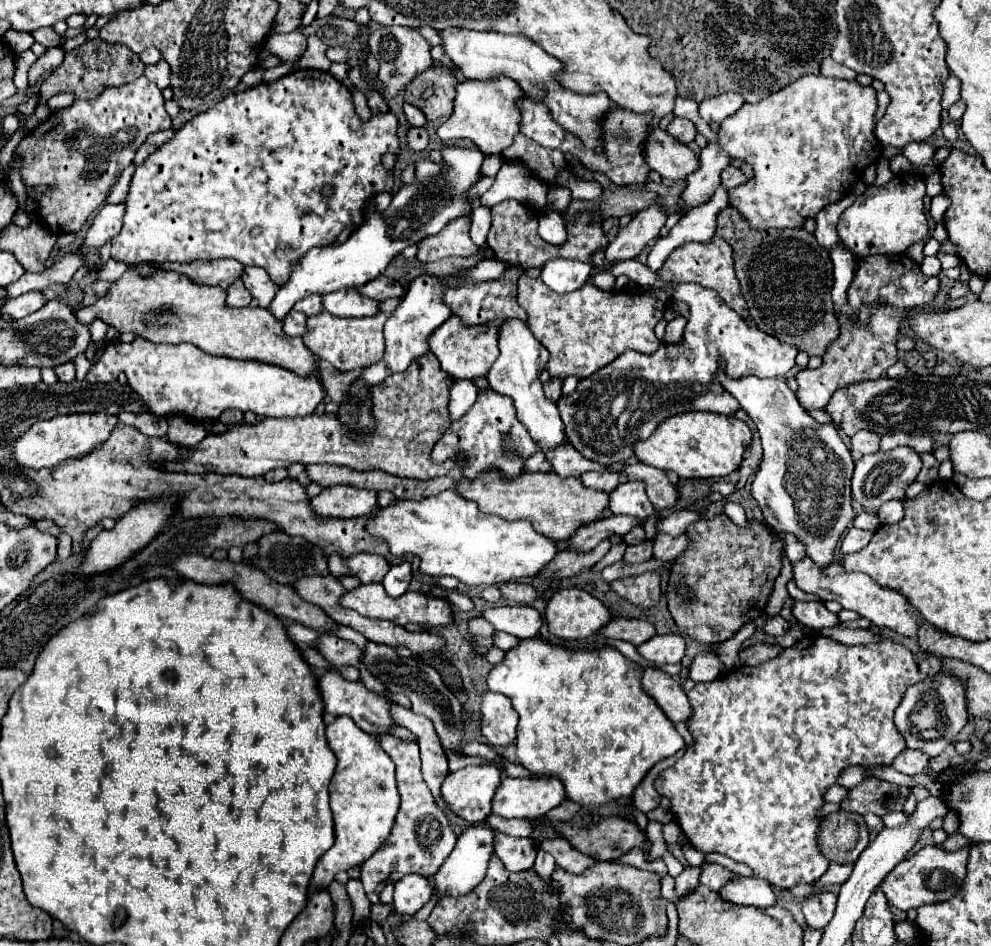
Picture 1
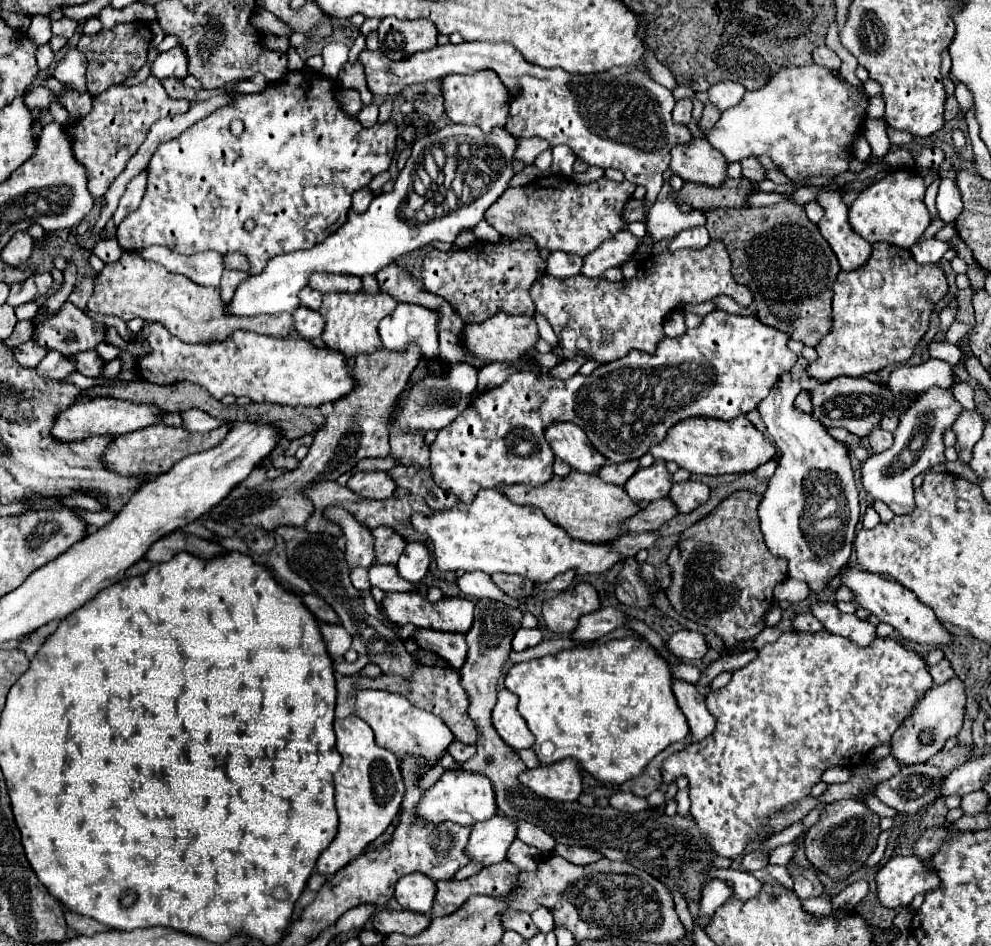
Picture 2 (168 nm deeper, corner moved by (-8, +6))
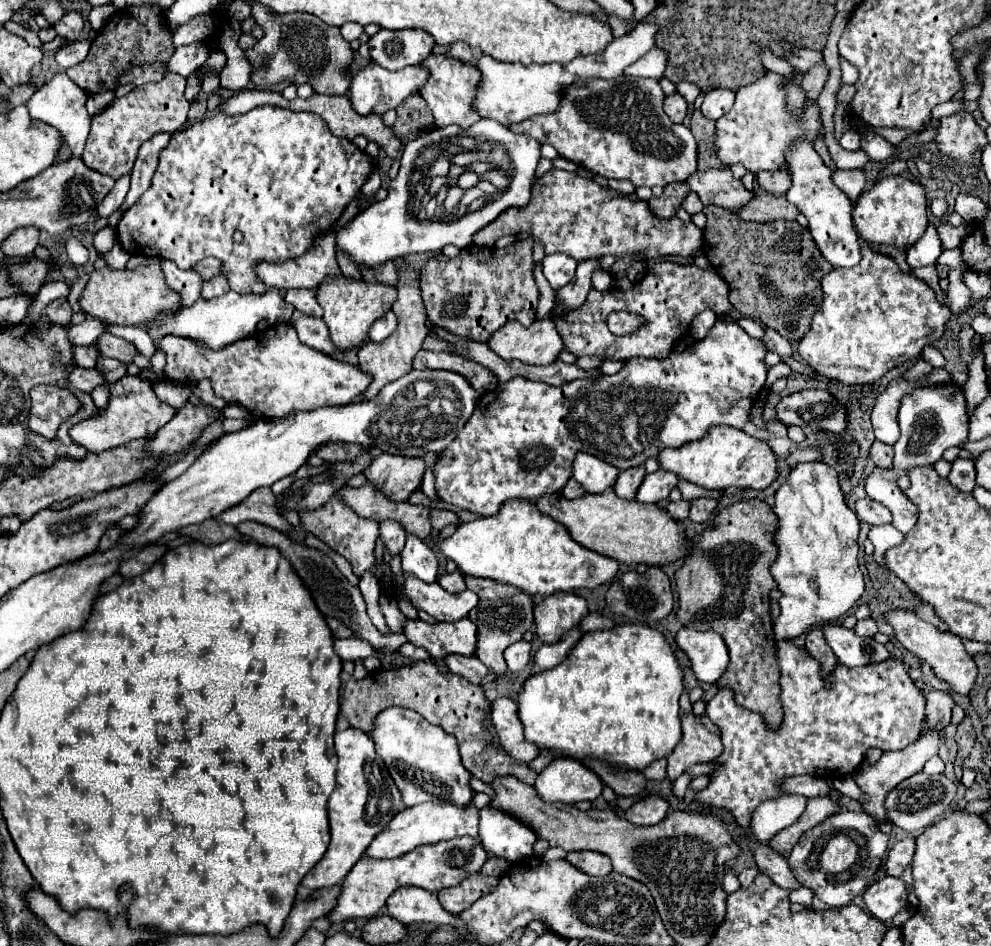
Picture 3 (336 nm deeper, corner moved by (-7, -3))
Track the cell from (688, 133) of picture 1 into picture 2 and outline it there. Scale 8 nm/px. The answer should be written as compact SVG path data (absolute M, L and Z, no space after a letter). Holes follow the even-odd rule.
M681 99L681 101L675 103L673 119L677 123L685 123L685 125L691 121L691 99Z

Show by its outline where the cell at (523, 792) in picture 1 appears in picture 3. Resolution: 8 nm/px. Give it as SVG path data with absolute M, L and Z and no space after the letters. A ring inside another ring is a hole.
M556 758L538 774L534 788L538 796L548 804L576 804L580 800L598 798L604 784L590 768L578 760Z

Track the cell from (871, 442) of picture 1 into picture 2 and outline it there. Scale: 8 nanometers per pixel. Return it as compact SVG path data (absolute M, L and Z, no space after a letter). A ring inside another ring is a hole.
M875 429L869 433L869 443L871 443L873 453L881 453L893 443L893 433L889 433L885 429Z

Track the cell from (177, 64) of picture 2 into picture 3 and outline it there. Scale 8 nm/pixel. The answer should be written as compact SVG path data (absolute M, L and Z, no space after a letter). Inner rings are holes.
M200 42L188 44L188 46L180 46L174 50L166 68L168 68L168 72L176 72L176 74L188 78L188 76L192 76L192 72L196 72L200 66L204 66L206 58L208 58L208 50L204 44L200 44Z

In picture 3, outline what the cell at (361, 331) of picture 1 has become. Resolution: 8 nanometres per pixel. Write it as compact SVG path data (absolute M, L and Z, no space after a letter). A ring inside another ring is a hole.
M326 278L318 290L316 290L318 304L324 308L324 322L330 328L330 338L334 346L342 352L360 348L368 340L370 326L376 322L376 318L384 316L392 304L396 302L396 288L384 286L384 284L366 284L356 282L352 278Z

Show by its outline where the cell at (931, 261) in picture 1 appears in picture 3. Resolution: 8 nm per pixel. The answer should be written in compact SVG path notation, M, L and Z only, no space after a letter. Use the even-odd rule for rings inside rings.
M928 226L924 236L908 248L908 264L912 268L922 268L922 266L934 266L938 262L938 256L942 254L942 244L936 234L934 226Z

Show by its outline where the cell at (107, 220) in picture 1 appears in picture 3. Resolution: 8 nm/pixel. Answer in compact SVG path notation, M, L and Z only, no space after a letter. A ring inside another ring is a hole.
M156 134L142 144L138 158L136 158L136 164L134 164L134 170L130 174L130 178L132 178L130 192L124 200L124 204L120 206L122 212L132 208L138 202L138 198L142 196L142 192L146 192L150 188L152 176L154 176L156 166L158 166L158 154L168 144L168 140L170 140L170 134Z

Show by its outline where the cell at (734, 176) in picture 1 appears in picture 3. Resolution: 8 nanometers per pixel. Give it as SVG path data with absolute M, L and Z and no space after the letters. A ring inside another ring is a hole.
M780 168L780 170L772 170L772 172L756 172L756 180L760 184L760 188L764 188L766 192L770 194L786 194L792 180L790 180L790 174Z

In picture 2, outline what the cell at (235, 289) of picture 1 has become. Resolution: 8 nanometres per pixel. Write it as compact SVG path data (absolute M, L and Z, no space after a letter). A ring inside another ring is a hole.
M225 271L223 277L221 277L221 285L219 285L219 291L221 291L221 299L223 301L229 301L229 295L233 295L233 287L237 287L237 283L241 283L241 279L245 279L247 275L241 273L241 271Z

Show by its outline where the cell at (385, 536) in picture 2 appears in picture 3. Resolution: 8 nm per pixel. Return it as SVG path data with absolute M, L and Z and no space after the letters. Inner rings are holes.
M384 520L384 522L380 522L380 538L384 542L384 548L390 552L390 556L398 556L404 548L406 534L398 522Z

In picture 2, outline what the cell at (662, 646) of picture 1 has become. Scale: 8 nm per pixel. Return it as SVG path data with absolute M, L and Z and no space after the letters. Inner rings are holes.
M681 629L677 631L669 641L667 647L671 649L673 655L677 655L679 659L687 659L687 661L697 661L703 659L709 645L703 633L699 631L689 631L689 629Z

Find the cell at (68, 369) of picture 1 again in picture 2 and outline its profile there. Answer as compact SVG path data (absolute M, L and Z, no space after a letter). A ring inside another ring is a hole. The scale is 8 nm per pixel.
M85 351L85 353L77 355L75 363L77 363L79 373L83 373L83 375L87 375L87 377L103 377L105 361L99 357L97 351Z

